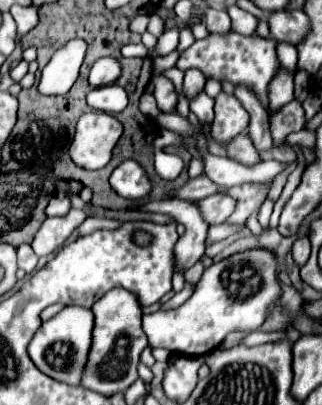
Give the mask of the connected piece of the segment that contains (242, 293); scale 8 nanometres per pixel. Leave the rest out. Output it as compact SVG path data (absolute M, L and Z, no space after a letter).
M252 249L252 251L236 253L224 261L208 267L204 271L202 279L198 281L192 297L182 307L178 307L174 311L156 311L156 313L144 315L142 327L144 327L144 333L148 337L150 347L162 347L162 349L168 349L172 353L200 357L200 355L214 351L230 331L256 331L266 319L268 305L276 297L280 297L280 293L282 291L280 291L278 277L276 277L274 255L270 251L264 251L264 249Z

